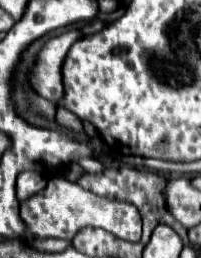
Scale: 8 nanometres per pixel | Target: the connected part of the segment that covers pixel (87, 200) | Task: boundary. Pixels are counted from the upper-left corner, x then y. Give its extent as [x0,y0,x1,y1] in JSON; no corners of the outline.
[21,178,142,242]

